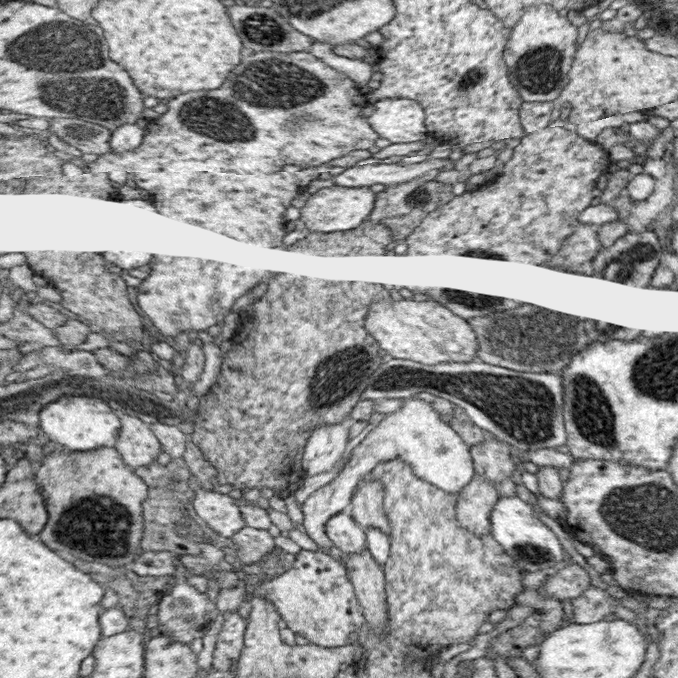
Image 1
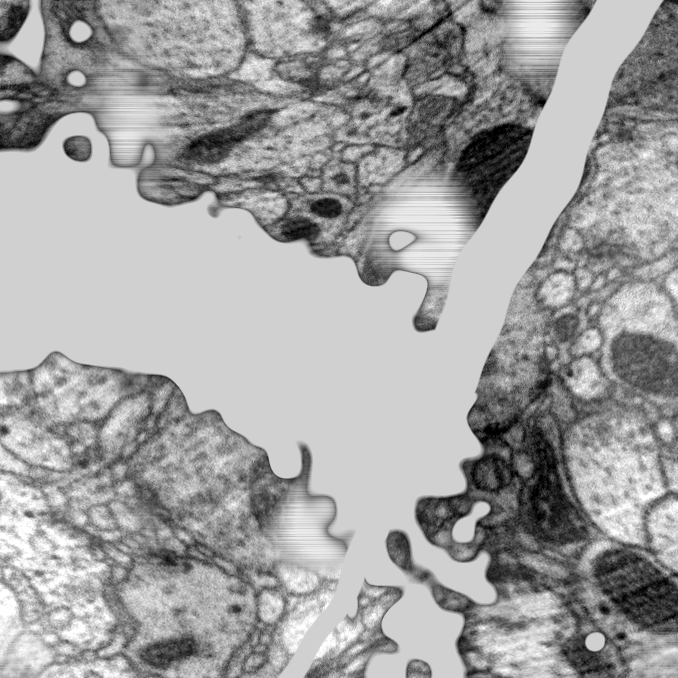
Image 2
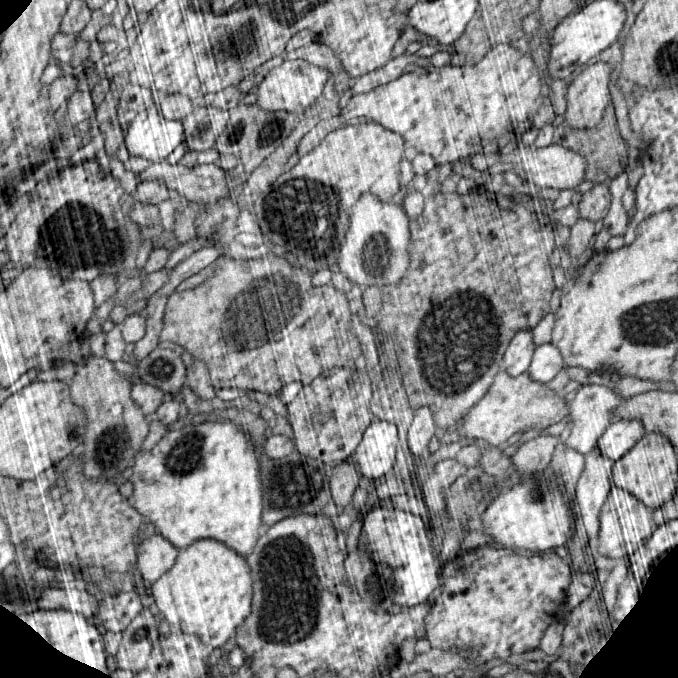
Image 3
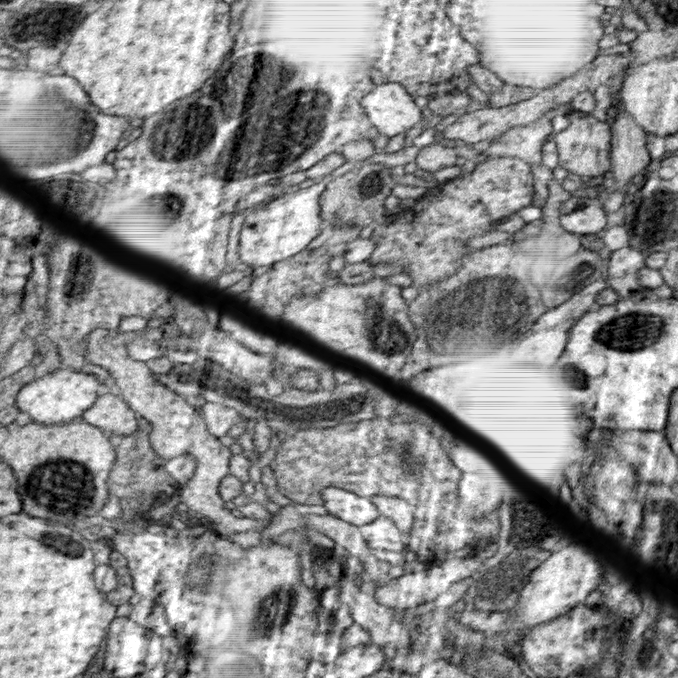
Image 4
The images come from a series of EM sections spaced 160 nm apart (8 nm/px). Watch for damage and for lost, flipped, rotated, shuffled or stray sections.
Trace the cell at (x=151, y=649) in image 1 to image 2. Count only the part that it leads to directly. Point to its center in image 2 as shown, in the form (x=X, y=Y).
(x=32, y=656)

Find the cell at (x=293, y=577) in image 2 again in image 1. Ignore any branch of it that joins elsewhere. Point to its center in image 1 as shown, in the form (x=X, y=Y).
(x=343, y=531)

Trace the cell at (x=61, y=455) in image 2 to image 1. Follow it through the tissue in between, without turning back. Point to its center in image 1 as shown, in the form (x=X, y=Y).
(x=141, y=444)

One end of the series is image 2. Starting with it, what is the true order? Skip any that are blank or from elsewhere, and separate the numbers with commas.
2, 3, 4, 1

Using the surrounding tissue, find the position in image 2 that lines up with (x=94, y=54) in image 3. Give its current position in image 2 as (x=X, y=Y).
(x=375, y=71)

